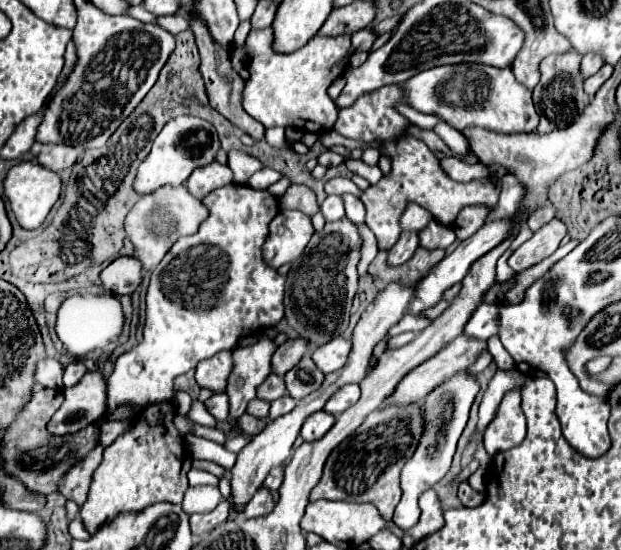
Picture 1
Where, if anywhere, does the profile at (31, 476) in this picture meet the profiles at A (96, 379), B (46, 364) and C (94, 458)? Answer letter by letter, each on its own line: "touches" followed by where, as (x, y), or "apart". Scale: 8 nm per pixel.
A: touches (68, 433)
B: touches (54, 388)
C: touches (74, 466)

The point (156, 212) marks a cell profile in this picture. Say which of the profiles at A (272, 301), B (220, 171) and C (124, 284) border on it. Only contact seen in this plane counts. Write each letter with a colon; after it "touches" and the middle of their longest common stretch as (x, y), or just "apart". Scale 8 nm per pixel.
A: touches (186, 235)
B: touches (190, 193)
C: touches (140, 262)

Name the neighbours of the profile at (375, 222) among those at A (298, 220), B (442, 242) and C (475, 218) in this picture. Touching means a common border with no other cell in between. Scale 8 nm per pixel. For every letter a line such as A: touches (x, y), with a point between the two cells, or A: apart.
A: apart
B: touches (442, 224)
C: touches (466, 207)

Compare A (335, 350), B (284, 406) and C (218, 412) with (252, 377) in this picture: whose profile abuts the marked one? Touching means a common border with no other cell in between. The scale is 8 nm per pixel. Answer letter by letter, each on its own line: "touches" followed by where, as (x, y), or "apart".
A: apart
B: apart
C: touches (228, 404)

